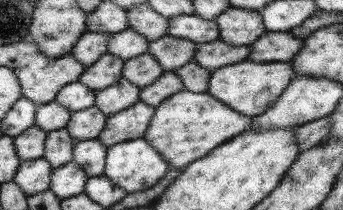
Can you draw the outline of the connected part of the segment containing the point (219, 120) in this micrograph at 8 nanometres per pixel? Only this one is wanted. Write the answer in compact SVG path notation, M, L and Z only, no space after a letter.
M185 90L169 95L159 103L159 107L154 108L154 111L142 138L171 167L185 167L187 163L207 155L211 149L247 130L251 127L251 122L254 122L253 118L223 107L223 103L215 101L205 93L195 95Z

